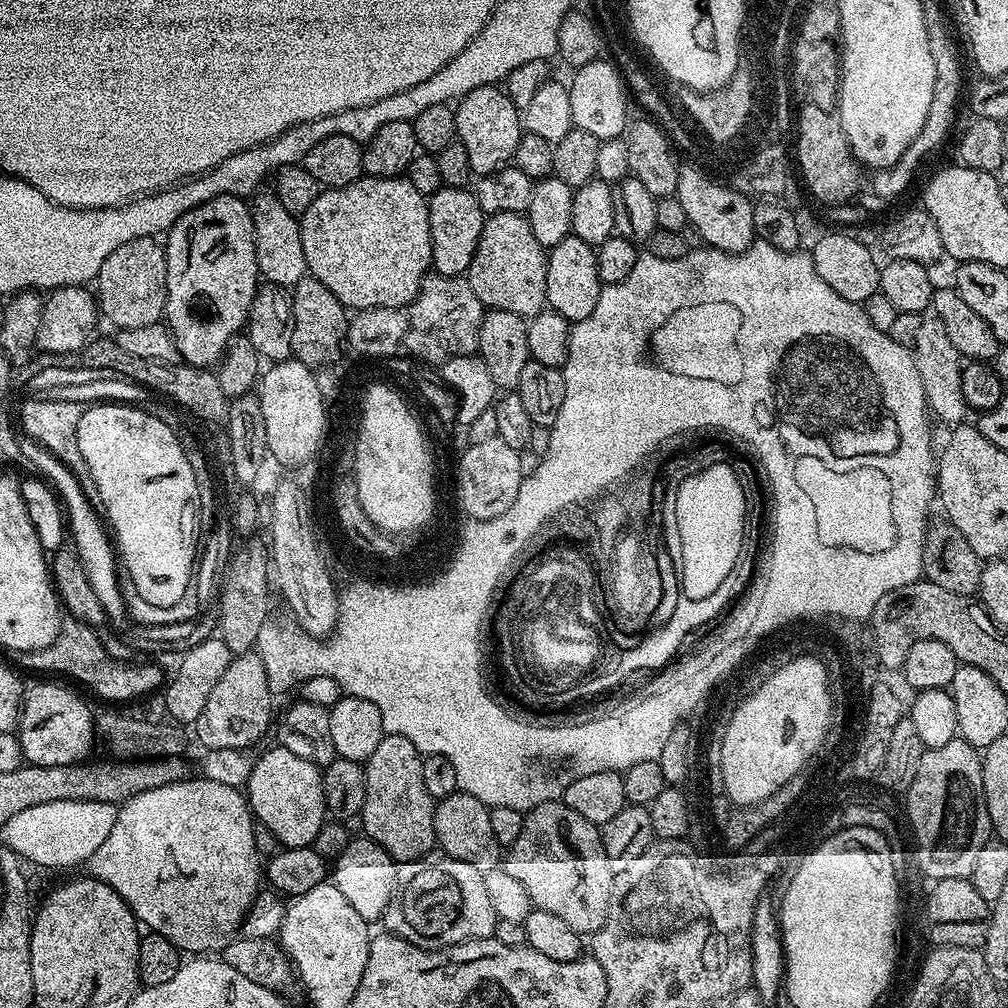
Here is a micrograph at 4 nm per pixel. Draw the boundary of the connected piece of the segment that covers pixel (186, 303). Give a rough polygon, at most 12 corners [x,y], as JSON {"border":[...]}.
{"border":[[219,196],[166,233],[163,319],[219,365],[262,283],[251,207]]}

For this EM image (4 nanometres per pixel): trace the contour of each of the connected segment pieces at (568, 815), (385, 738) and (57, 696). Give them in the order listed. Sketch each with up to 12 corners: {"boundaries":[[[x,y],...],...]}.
{"boundaries":[[[547,800],[502,866],[581,934],[610,914],[600,828]],[[383,735],[363,835],[405,864],[437,847],[421,752]],[[60,684],[27,689],[18,752],[29,765],[87,761],[94,712]]]}

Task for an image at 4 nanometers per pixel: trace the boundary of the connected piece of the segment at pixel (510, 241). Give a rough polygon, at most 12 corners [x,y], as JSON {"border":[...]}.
{"border":[[523,212],[485,219],[470,290],[491,310],[545,311],[548,252]]}

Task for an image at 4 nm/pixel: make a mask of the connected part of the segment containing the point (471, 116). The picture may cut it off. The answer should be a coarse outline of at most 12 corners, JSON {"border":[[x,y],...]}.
{"border":[[478,86],[454,111],[477,177],[515,157],[522,112],[503,87]]}

